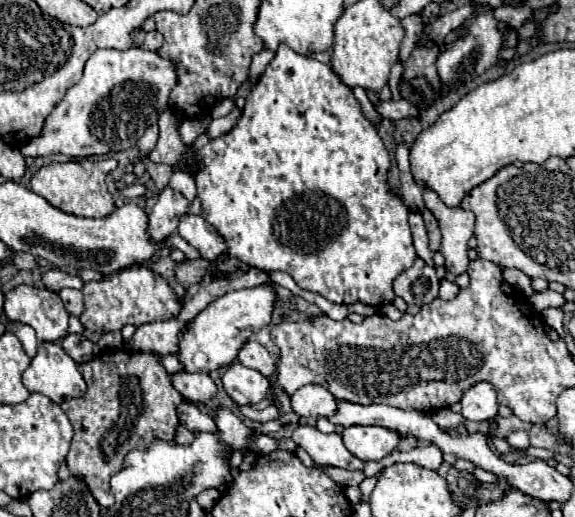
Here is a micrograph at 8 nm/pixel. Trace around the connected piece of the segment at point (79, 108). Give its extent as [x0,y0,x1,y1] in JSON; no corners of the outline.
[21,46,177,158]

